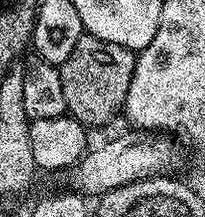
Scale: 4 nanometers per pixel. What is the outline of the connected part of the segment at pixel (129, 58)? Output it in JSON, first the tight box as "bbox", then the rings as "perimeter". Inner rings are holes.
{"bbox":[59,32,136,128],"perimeter":[[[85,32],[74,44],[70,57],[59,66],[62,76],[62,92],[66,96],[68,114],[85,128],[104,126],[124,108],[126,92],[130,92],[130,80],[134,76],[136,54],[122,44],[110,44]]]}

